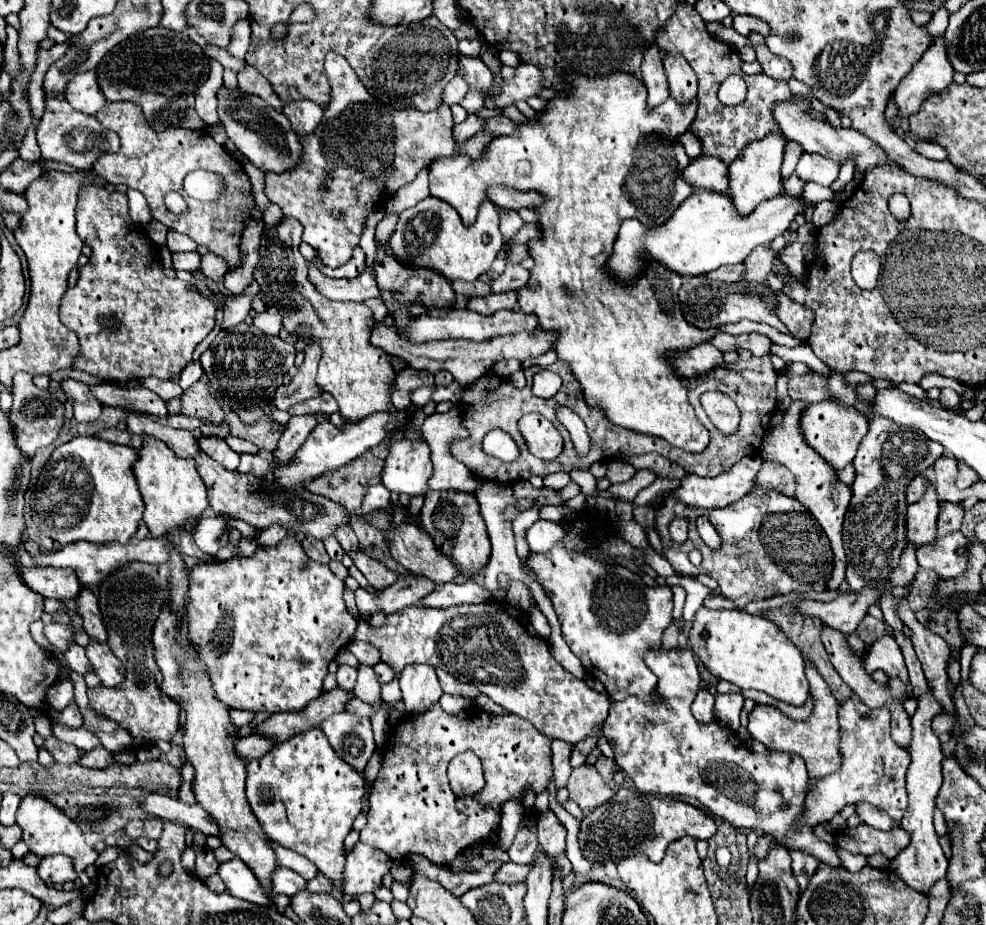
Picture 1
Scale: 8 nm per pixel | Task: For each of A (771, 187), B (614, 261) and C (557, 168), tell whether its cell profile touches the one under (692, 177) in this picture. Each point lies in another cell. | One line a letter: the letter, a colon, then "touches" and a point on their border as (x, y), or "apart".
A: touches (728, 178)
B: touches (711, 190)
C: touches (684, 179)

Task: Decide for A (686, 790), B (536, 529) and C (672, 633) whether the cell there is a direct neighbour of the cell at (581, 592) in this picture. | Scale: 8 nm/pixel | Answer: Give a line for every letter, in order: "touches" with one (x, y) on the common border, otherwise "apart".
A: touches (653, 686)
B: touches (547, 550)
C: touches (663, 632)

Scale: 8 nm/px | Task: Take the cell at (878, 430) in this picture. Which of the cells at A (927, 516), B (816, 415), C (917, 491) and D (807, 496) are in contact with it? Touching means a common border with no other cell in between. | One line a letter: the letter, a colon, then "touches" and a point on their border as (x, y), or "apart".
A: touches (905, 524)
B: touches (861, 440)
C: touches (908, 486)
D: touches (842, 537)

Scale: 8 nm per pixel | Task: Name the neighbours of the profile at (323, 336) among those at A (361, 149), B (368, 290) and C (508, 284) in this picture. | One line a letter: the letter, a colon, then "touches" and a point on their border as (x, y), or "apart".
A: touches (299, 223)
B: touches (323, 293)
C: apart

